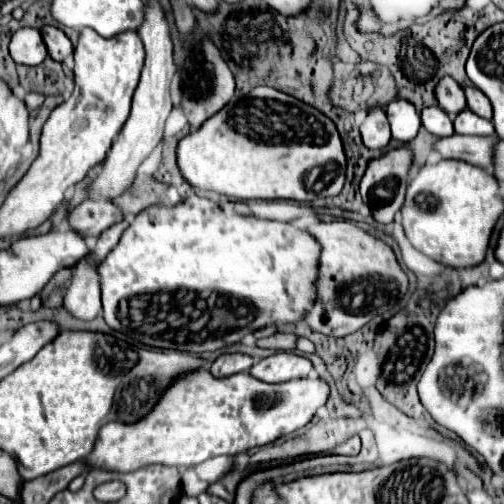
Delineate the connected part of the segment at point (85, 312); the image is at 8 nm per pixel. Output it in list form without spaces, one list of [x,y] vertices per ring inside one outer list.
[[[81,260],[75,266],[73,280],[65,292],[63,306],[73,318],[95,320],[101,314],[101,290],[97,284],[97,268],[89,270],[89,264]]]

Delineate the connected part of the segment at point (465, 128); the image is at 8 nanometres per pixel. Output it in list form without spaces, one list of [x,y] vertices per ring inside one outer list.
[[[469,108],[459,112],[453,124],[455,124],[457,134],[469,134],[469,136],[493,136],[495,134],[495,128],[493,128],[491,120],[479,118]]]

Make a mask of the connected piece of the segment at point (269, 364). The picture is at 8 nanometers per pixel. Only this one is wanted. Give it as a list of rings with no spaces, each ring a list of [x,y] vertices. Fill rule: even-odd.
[[[277,352],[269,358],[259,360],[251,370],[251,376],[269,382],[269,384],[277,384],[277,382],[289,382],[295,378],[309,378],[313,376],[313,364],[293,352]]]

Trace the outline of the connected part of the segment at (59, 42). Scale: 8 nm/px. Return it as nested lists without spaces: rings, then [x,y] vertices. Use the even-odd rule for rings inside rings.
[[[45,26],[45,28],[41,30],[41,34],[43,34],[43,40],[45,40],[45,44],[47,44],[47,52],[49,52],[49,56],[51,56],[53,60],[65,62],[65,56],[67,56],[67,54],[73,54],[73,44],[71,44],[71,40],[63,34],[63,30],[53,28],[53,26]]]

